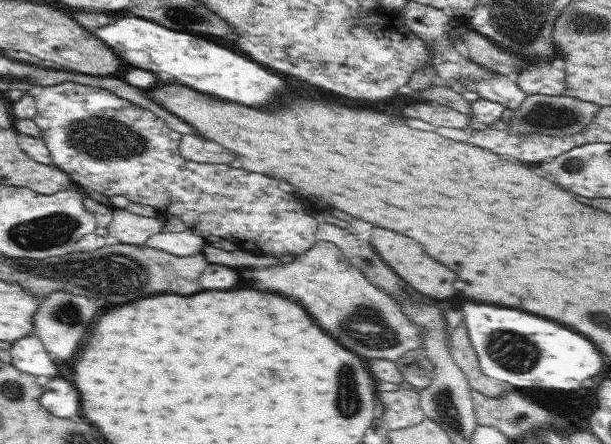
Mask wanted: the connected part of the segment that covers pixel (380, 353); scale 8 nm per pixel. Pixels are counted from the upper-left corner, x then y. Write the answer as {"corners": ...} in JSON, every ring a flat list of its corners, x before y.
{"corners":[[317,242,291,264,241,270,241,274,247,280,259,280,259,290,279,292,285,298,299,302,325,332,365,359,395,361,409,350,422,349,421,338,418,338,422,328,414,327,395,306,393,298,369,283,333,242]]}

